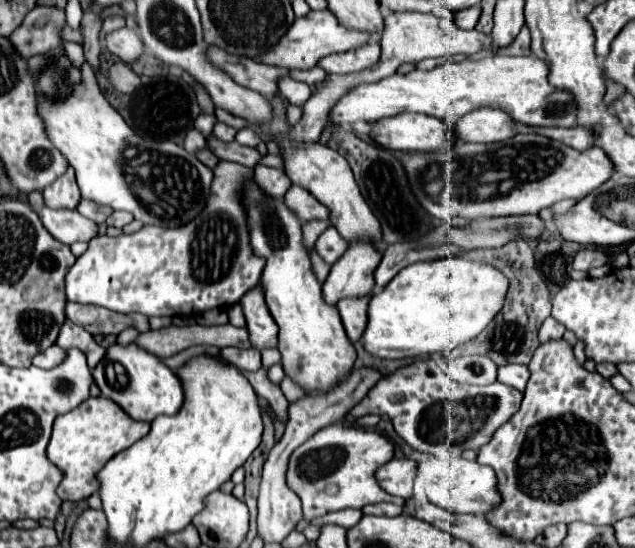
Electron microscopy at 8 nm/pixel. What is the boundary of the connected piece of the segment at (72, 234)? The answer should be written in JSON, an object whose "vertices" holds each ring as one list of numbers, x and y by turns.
{"vertices":[[43,207,39,217,45,229,65,245,73,245,75,241,91,241,97,235,97,225,79,215,75,209]]}

